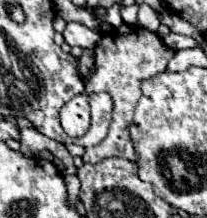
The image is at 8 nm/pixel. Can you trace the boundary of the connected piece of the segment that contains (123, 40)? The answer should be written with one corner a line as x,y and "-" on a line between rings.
121,24
119,28
115,28
113,32
107,32
101,36
101,40
95,46
95,64
91,74
85,80
85,90
107,90
111,94
111,98
115,98
115,114
109,126
109,134
103,142
85,148
83,154
83,162
101,162
103,158
109,156
117,156
117,158
125,158
125,160
135,160
135,152
129,140
129,124
133,118
133,108
141,98
141,80
159,74
167,68
167,62
175,56
175,52
165,46
165,42
151,30
143,28
143,30
135,30
137,26
127,26

